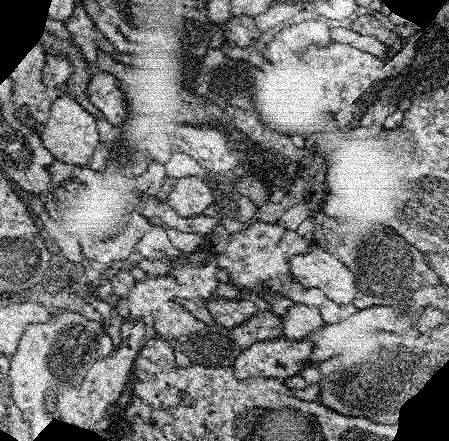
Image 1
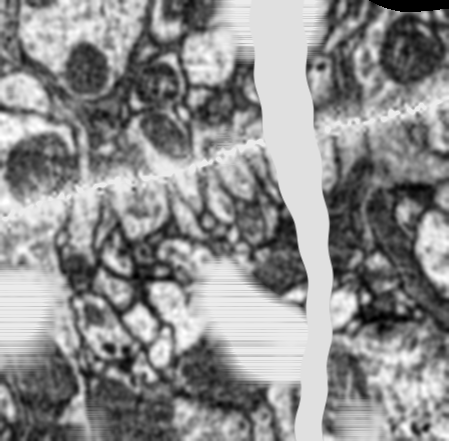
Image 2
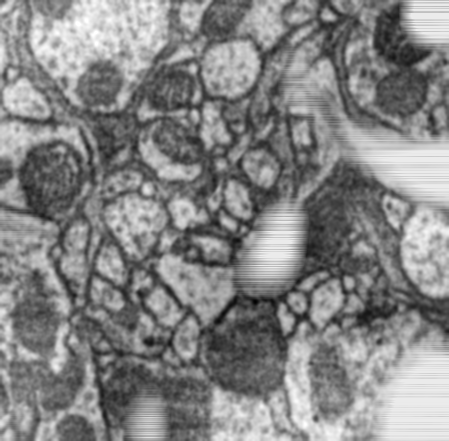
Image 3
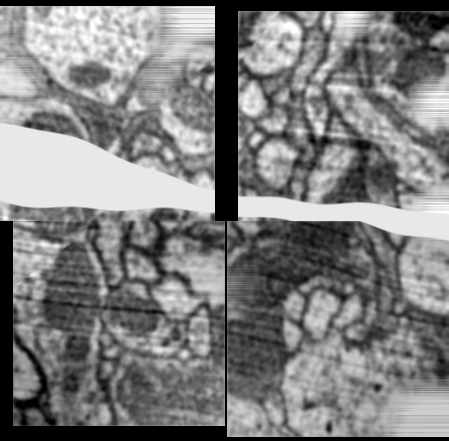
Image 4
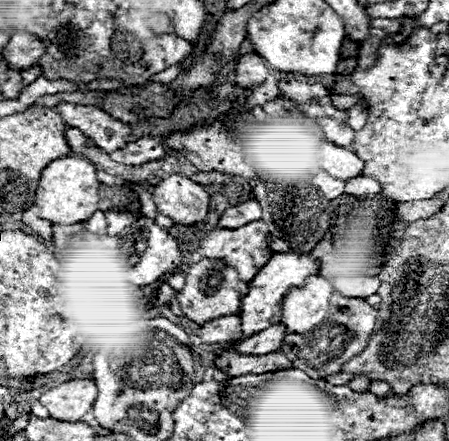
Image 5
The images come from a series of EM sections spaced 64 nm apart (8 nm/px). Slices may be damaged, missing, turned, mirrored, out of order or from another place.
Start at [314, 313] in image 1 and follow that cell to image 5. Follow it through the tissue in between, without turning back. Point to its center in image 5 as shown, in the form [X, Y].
[304, 306]

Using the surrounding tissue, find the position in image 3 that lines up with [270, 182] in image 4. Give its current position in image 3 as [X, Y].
[253, 185]

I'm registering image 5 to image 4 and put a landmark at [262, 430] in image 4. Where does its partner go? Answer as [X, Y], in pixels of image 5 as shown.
[440, 219]

